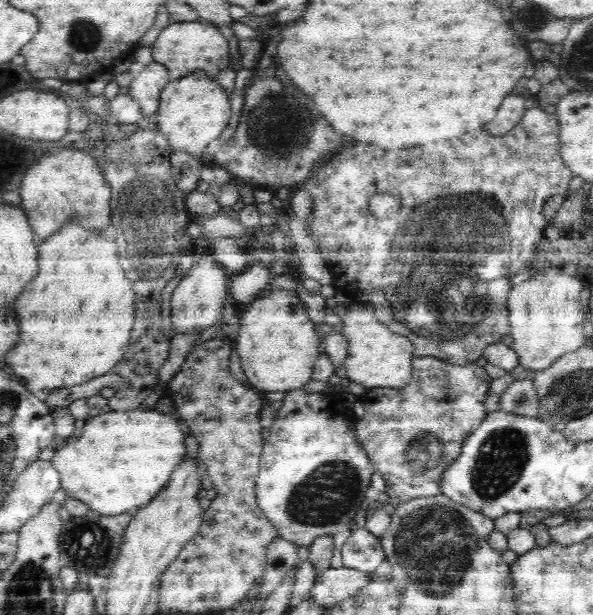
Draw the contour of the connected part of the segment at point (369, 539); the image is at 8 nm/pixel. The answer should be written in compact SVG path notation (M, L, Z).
M363 528L352 531L351 536L342 546L344 567L372 573L384 562L384 559L386 559L386 554L381 538Z

